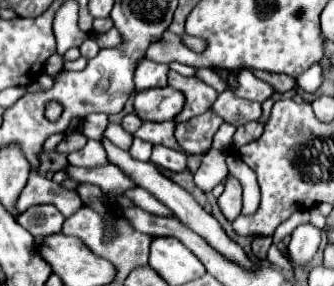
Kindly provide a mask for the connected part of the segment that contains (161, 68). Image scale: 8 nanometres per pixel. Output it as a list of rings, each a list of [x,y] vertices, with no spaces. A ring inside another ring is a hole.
[[[145,58],[135,68],[135,90],[167,86],[167,74],[169,74],[167,64],[157,64]]]

